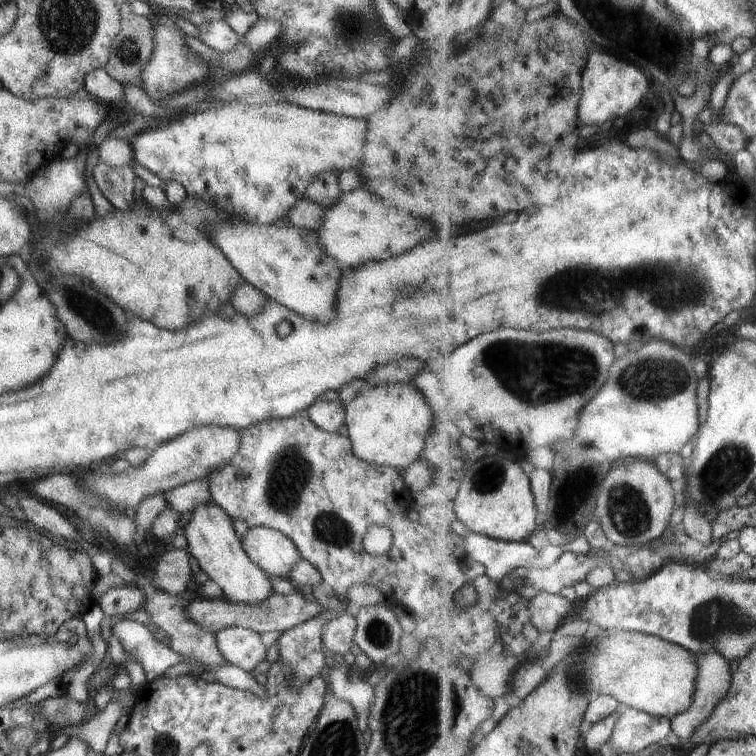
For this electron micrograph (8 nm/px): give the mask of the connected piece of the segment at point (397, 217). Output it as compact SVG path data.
M366 188L342 193L330 208L324 209L324 214L322 228L317 232L323 249L334 258L334 262L346 266L356 266L358 260L386 260L390 256L400 256L418 242L426 240L432 232L426 219L416 218L394 206L386 206Z

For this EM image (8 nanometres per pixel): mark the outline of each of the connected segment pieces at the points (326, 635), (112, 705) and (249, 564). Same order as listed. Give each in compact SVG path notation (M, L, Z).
M347 612L328 621L323 630L323 645L339 661L347 652L350 652L352 643L354 643L354 636L356 636L356 625L354 614Z
M112 697L106 708L90 718L86 718L86 722L79 726L67 727L60 730L55 730L52 733L52 740L66 735L78 736L96 752L96 754L104 754L106 752L106 744L110 740L112 730L116 726L116 721L122 716L122 706L118 702L118 698Z
M203 502L194 506L190 516L190 522L182 529L187 539L186 551L196 558L200 568L222 588L225 597L242 604L258 604L270 598L270 594L274 593L269 582L270 576L248 558L228 514L215 502Z

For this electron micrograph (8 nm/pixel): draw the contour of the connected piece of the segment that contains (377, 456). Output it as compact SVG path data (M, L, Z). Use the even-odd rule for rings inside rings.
M414 384L368 386L345 407L345 425L352 452L362 462L395 468L400 472L423 459L426 436L435 428L430 406Z

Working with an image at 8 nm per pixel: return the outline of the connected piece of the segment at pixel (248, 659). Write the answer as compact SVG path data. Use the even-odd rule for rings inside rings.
M229 626L214 634L216 646L224 660L249 673L265 667L268 648L258 632L244 627Z

